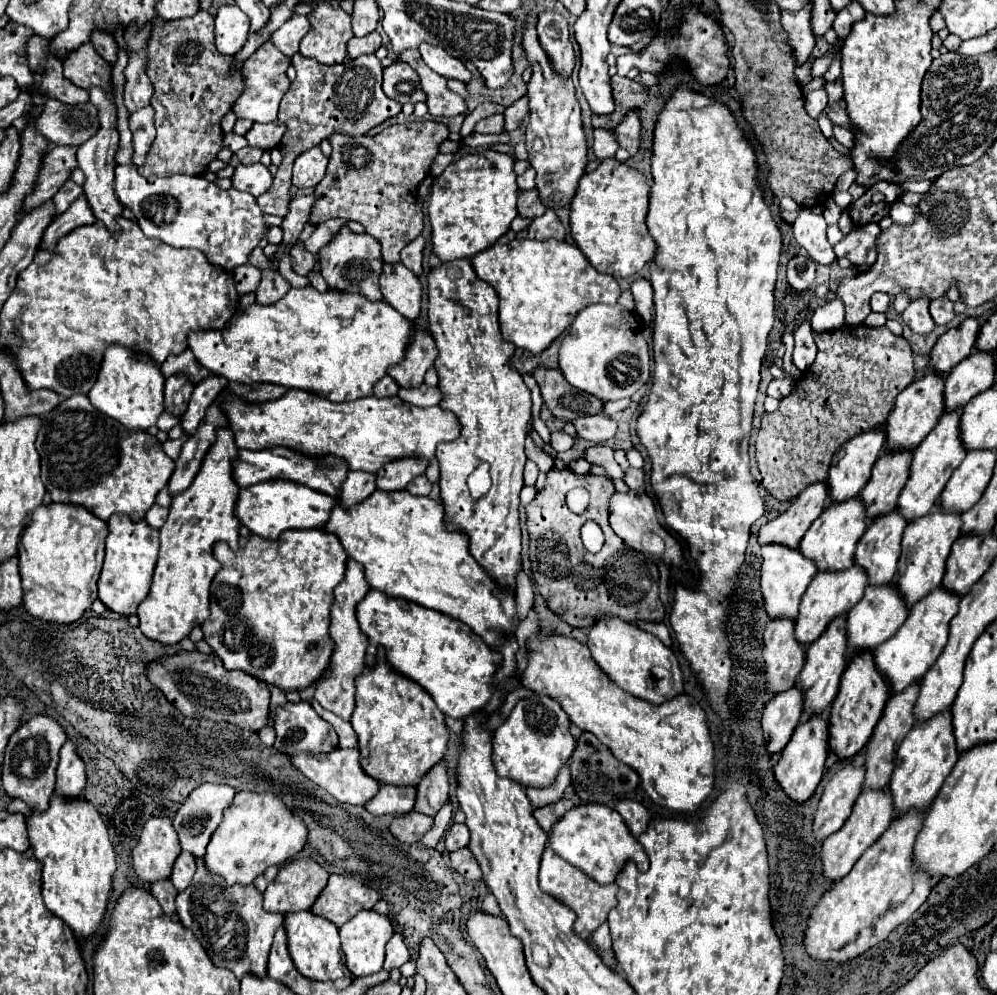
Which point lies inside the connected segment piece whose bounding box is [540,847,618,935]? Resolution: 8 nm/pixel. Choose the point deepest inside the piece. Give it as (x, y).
(591, 902)

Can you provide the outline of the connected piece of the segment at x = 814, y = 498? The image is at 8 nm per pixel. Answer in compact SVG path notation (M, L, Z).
M816 481L808 485L774 521L766 523L758 531L758 541L764 543L784 543L796 547L812 521L824 511L826 507L826 481Z

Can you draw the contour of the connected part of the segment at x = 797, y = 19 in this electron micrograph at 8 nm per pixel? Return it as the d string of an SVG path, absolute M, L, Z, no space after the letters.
M812 1L806 3L800 11L782 11L782 27L790 35L790 45L794 47L794 57L798 65L808 61L816 35L812 31Z

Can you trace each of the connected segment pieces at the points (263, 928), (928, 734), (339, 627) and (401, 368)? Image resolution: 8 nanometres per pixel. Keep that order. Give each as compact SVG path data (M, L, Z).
M198 859L196 865L198 867L192 883L176 897L176 913L180 921L196 933L216 967L230 969L238 979L244 975L256 975L264 979L272 939L284 917L264 911L262 895L254 889L254 885L226 885L222 877L206 871L202 859Z
M950 707L942 713L936 713L930 719L918 721L912 731L906 735L902 745L896 753L896 771L890 781L890 791L894 797L894 807L900 813L908 811L910 807L926 809L932 805L934 797L938 795L944 779L956 765L960 753L954 741L954 725L952 725L952 713Z
M348 559L346 561L346 575L342 583L334 589L334 605L332 605L332 625L330 625L330 635L336 643L332 657L330 657L330 667L324 671L324 675L316 683L316 693L314 699L334 715L342 717L344 721L350 721L352 711L354 711L354 677L364 669L364 657L368 649L368 637L362 633L358 619L356 619L356 605L358 601L364 599L364 595L370 591L368 581L364 579L364 569L358 565L358 561Z
M416 327L416 339L412 341L410 349L406 351L404 361L398 363L396 367L390 367L388 375L400 387L406 387L406 389L418 387L424 383L424 375L434 365L436 355L438 355L438 351L436 351L436 345L434 345L434 339L430 337L430 333Z

